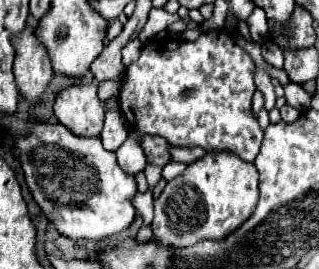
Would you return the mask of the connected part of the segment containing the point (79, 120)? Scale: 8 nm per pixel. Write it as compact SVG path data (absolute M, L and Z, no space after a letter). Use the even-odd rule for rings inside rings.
M79 84L63 90L53 104L57 120L79 136L99 136L105 108L97 96L97 84Z

